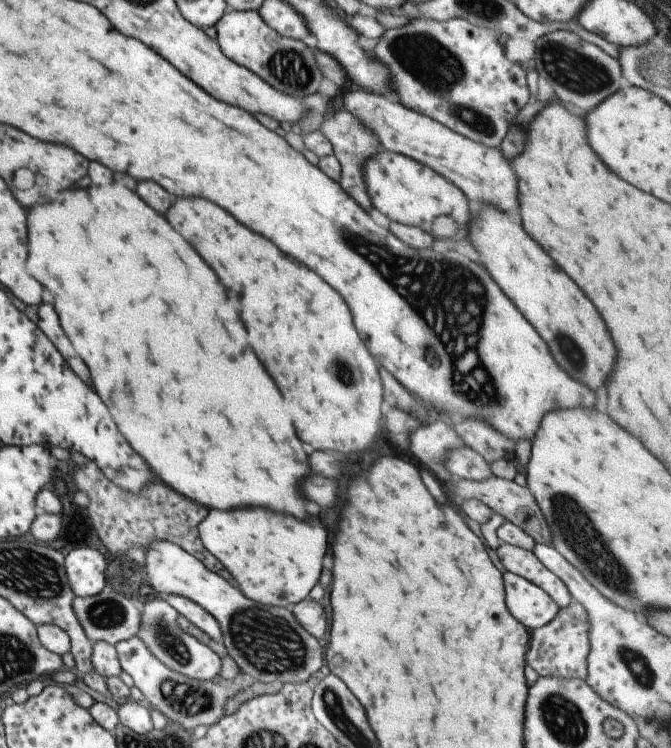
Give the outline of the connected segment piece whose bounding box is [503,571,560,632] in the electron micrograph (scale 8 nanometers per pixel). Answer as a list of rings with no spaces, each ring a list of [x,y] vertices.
[[[510,571],[504,572],[503,578],[506,606],[522,626],[531,632],[556,618],[560,606],[539,586]]]

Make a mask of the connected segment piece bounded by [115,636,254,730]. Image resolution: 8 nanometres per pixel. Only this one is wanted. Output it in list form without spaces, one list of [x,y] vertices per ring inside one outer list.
[[[138,636],[117,642],[115,648],[122,670],[132,676],[136,688],[144,694],[145,703],[149,708],[159,710],[168,721],[176,721],[186,730],[193,730],[200,724],[212,726],[216,720],[224,716],[226,701],[254,683],[249,676],[223,680],[216,678],[207,681],[184,676],[162,664]]]

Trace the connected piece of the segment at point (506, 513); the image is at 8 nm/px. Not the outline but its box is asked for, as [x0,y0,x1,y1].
[441,475,552,544]

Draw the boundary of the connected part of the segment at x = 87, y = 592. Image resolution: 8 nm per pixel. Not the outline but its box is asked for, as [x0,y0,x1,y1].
[65,547,108,597]

